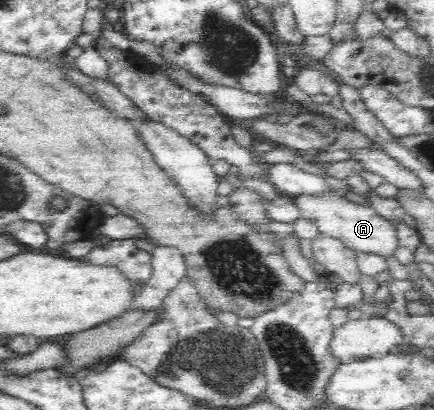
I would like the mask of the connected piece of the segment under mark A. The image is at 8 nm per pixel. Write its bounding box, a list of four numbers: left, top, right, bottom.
[293,192,396,256]

